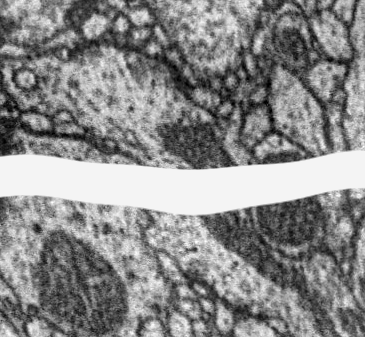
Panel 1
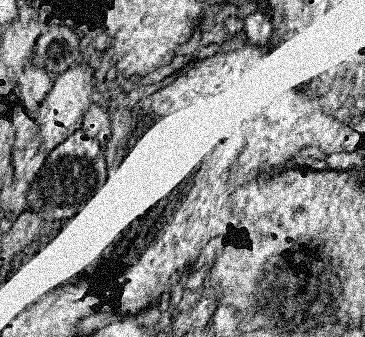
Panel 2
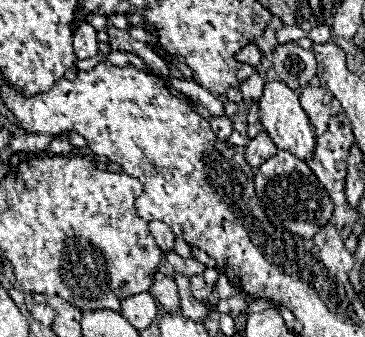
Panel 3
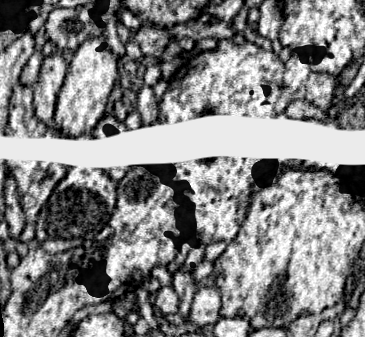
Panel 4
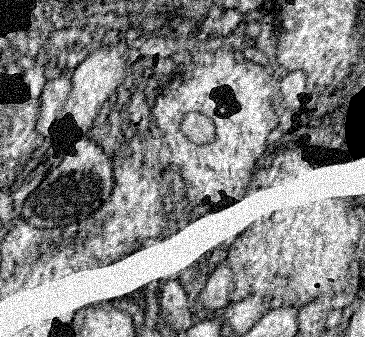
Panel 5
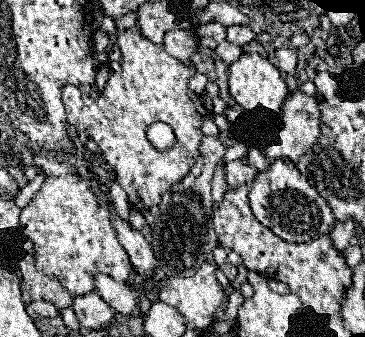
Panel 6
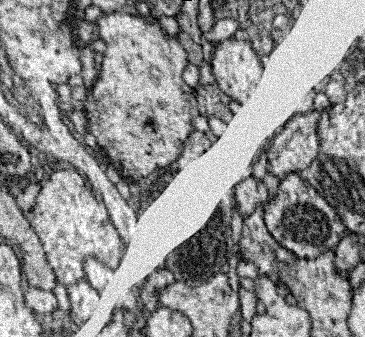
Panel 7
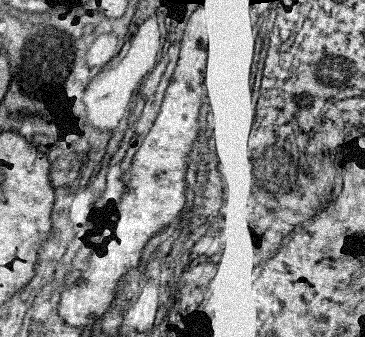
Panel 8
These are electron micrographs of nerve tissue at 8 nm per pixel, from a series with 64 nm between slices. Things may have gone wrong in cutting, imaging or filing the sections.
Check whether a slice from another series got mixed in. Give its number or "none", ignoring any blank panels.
8

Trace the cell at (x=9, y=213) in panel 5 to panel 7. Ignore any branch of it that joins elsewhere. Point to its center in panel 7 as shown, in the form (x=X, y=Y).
(x=348, y=254)

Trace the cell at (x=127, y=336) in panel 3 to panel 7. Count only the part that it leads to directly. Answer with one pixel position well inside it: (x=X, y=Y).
(x=86, y=303)

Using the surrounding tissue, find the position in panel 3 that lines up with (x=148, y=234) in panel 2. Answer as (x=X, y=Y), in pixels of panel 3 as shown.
(x=239, y=212)

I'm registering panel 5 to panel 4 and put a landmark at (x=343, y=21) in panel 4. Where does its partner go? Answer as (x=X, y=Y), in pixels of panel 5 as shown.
(x=344, y=39)

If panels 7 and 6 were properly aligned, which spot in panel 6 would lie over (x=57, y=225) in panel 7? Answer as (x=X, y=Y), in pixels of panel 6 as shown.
(x=55, y=231)

